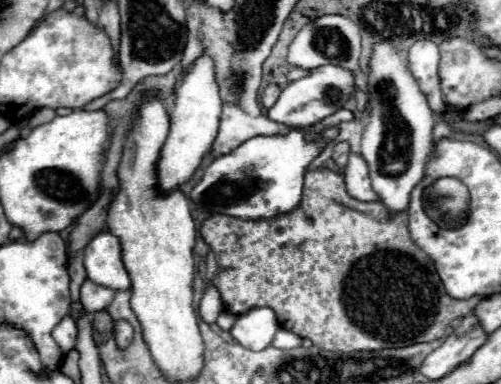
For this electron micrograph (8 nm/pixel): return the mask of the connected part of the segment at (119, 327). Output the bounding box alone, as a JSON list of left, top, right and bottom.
[115,321,133,347]

